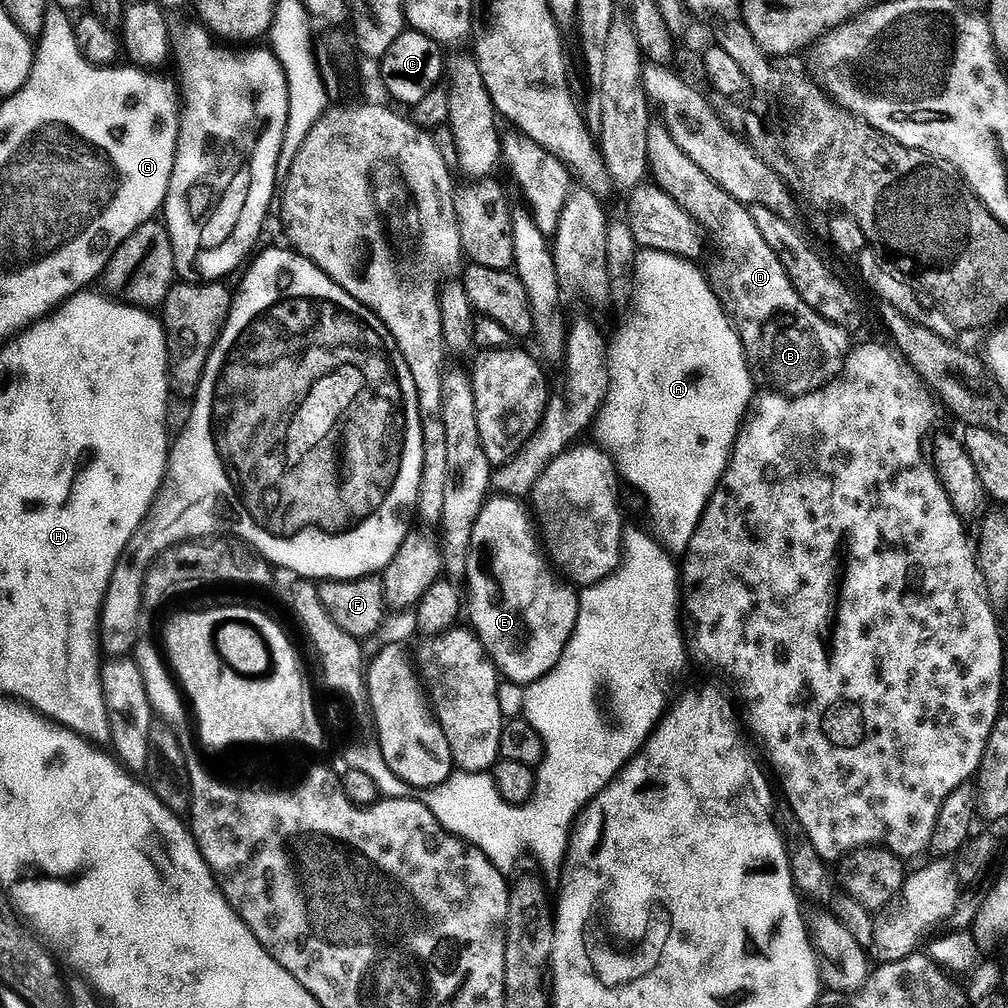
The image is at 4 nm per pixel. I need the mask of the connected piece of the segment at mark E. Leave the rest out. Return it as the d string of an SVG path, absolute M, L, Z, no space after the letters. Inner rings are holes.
M500 496L497 500L489 499L473 528L472 545L466 556L468 588L472 591L471 627L483 641L488 656L499 671L505 677L508 675L514 683L520 684L519 686L527 686L541 680L558 663L564 653L564 647L572 637L572 631L576 629L580 613L577 589L568 582L560 588L565 581L557 575L553 565L546 559L534 528L522 528L534 526L529 509L525 508L508 496Z

